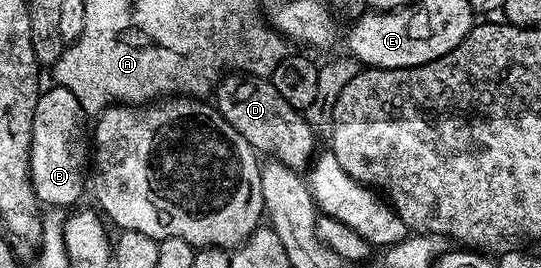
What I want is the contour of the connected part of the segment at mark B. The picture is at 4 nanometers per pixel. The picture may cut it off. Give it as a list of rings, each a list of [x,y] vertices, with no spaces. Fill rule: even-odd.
[[[52,86],[48,92],[43,91],[39,95],[33,116],[33,132],[30,135],[30,182],[39,203],[73,207],[76,204],[74,202],[81,196],[84,180],[86,178],[87,181],[88,178],[90,162],[90,138],[86,118],[86,111],[66,87]]]

